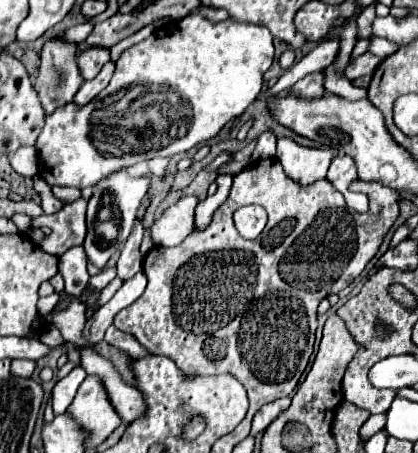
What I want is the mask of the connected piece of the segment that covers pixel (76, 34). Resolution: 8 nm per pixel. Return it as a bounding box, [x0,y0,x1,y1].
[57,22,94,44]

